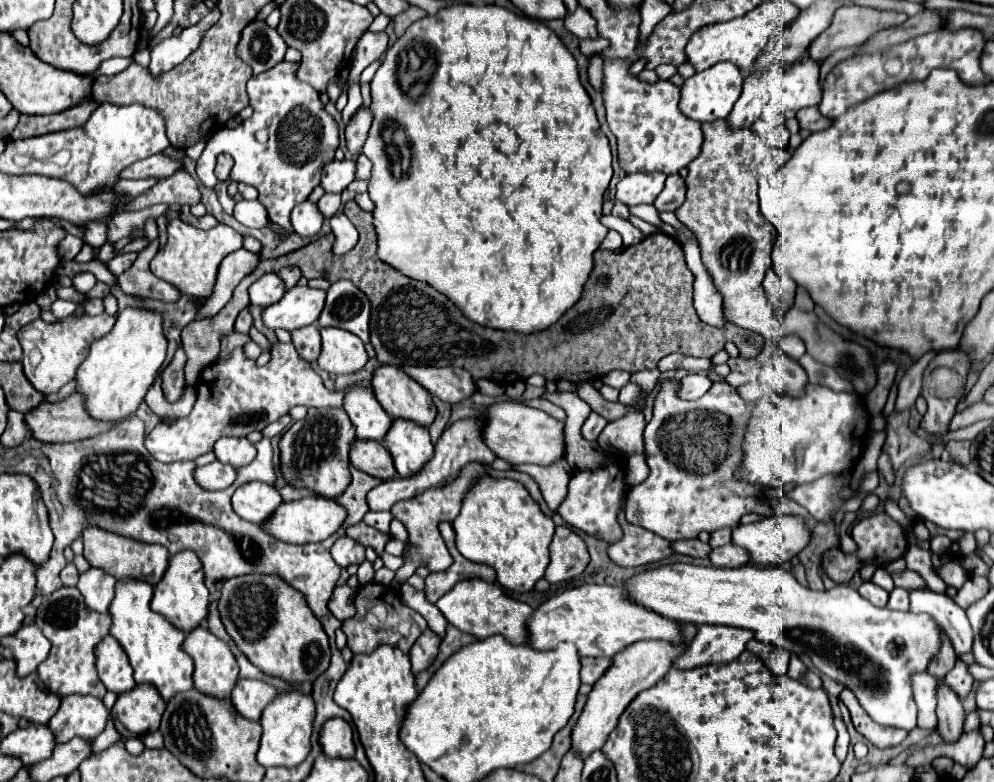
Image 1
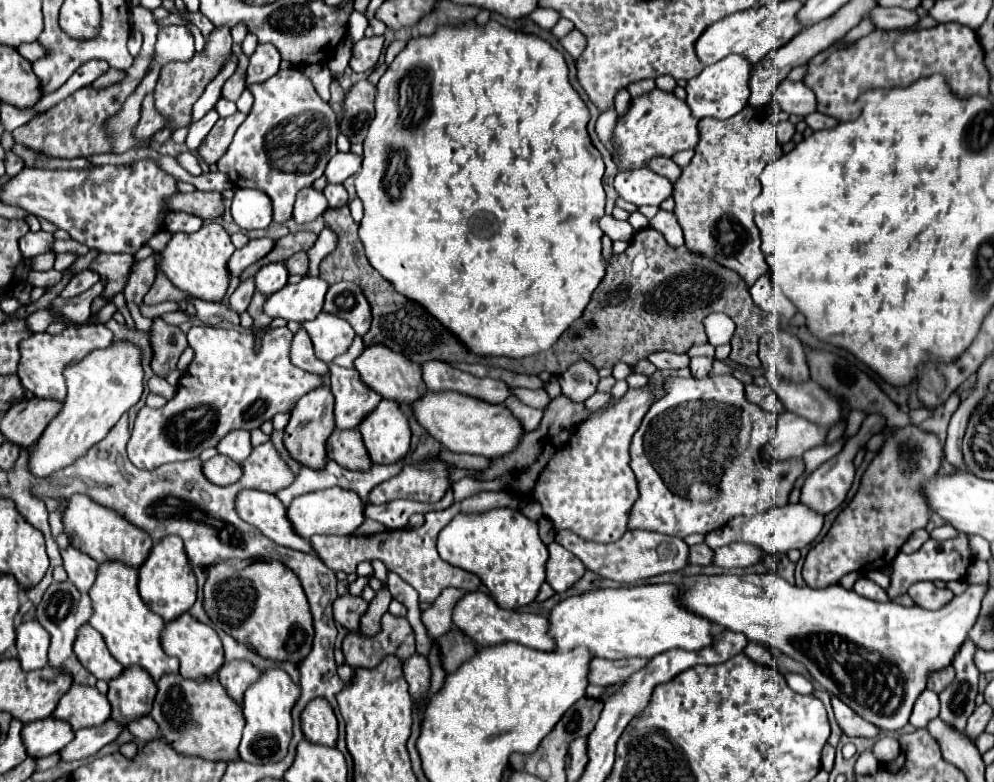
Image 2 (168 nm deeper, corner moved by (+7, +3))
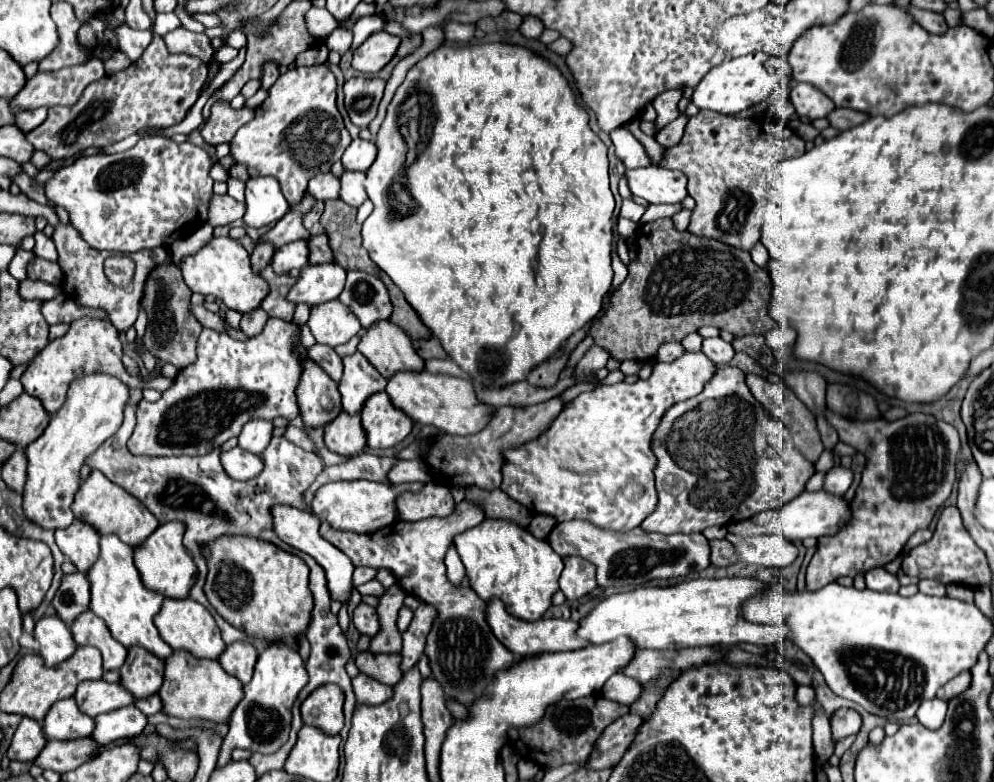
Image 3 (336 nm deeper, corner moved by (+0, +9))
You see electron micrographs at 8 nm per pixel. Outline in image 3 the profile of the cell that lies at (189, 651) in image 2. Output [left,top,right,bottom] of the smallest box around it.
[155,599,225,659]

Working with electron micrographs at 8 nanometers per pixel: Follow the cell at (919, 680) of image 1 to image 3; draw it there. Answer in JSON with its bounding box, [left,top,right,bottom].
[917,697,947,729]

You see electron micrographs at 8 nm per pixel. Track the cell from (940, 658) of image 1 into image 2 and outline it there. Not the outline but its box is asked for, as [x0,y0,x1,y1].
[928,669,954,693]

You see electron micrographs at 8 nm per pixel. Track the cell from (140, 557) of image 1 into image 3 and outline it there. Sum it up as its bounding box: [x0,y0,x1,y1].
[71,471,159,547]

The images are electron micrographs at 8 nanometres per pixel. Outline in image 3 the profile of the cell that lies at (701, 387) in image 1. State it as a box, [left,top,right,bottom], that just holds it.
[703,337,735,365]

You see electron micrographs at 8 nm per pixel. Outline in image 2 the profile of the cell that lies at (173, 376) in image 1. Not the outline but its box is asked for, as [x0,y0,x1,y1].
[150,317,188,377]

